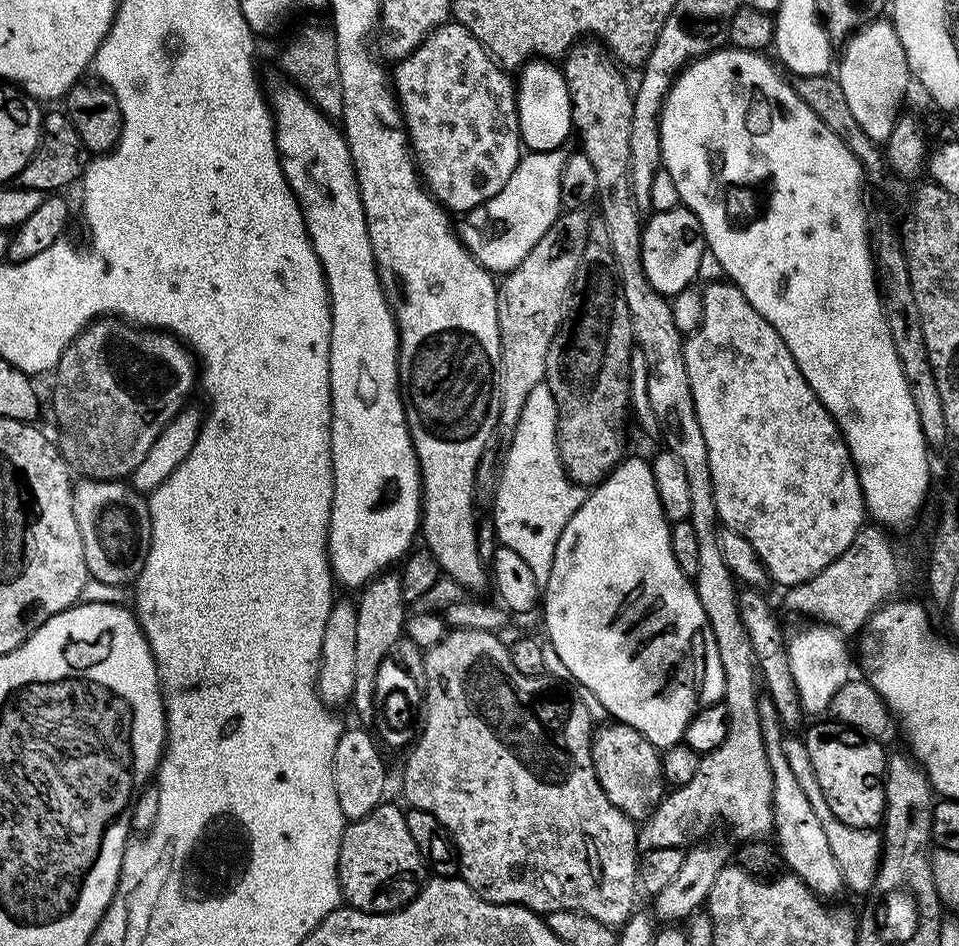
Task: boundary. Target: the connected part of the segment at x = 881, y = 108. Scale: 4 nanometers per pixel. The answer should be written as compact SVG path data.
M887 19L873 20L853 32L843 48L844 53L838 56L838 79L842 94L846 94L846 102L854 114L854 122L866 130L866 138L886 142L890 138L890 130L894 130L896 120L902 115L900 103L908 92L910 81L908 59L896 28Z

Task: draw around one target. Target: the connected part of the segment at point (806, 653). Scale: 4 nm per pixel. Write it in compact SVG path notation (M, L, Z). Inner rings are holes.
M819 622L806 624L806 627L796 631L787 639L788 661L790 662L791 677L794 678L798 690L799 702L805 713L809 715L824 712L833 700L834 694L851 679L850 668L854 662L850 660L850 652L845 637L836 629Z

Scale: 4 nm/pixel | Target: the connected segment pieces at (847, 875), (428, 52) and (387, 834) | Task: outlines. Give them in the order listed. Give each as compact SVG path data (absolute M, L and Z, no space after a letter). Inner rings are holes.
M796 734L789 735L784 742L786 762L790 762L790 771L794 778L798 778L798 786L802 786L807 801L810 802L814 814L822 822L826 833L826 843L829 844L834 854L834 862L838 862L838 870L842 870L844 887L850 893L871 893L872 884L876 881L876 870L880 866L880 853L882 851L882 836L879 831L871 828L859 828L858 826L846 826L836 815L830 806L826 806L826 798L822 798L822 790L818 786L818 778L814 778L814 766L810 766L810 754L806 750L803 739Z
M455 22L435 28L395 68L394 91L404 114L408 143L424 187L452 214L463 214L494 198L494 194L510 182L510 174L514 174L522 155L513 77L512 80L508 77L511 75L493 60L466 26Z
M380 803L377 808L370 810L370 814L345 823L344 826L338 850L340 894L347 907L357 908L360 912L395 912L398 908L404 908L419 894L430 876L422 854L418 854L418 846L414 846L414 838L410 838L404 817L405 809L388 803Z

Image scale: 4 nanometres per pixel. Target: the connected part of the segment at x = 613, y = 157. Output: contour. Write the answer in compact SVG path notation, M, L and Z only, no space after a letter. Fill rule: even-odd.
M588 38L573 45L566 53L562 62L564 81L568 83L568 93L572 103L572 127L575 135L580 135L579 147L590 158L594 166L596 179L595 203L600 203L600 220L604 223L604 232L608 235L608 248L612 251L612 260L616 263L618 283L626 298L626 306L630 310L632 323L632 339L639 355L643 356L646 364L646 394L650 402L650 410L654 410L654 418L658 422L659 439L664 439L663 447L672 452L674 458L681 463L683 473L686 474L687 485L690 490L690 510L688 520L694 526L694 534L698 534L698 570L694 577L698 602L702 602L702 610L706 610L706 618L710 622L710 630L714 634L714 646L718 646L718 662L722 662L724 675L724 699L728 715L726 738L722 738L722 746L703 753L698 762L698 771L686 786L672 788L661 799L657 808L643 821L638 832L638 844L641 849L650 848L684 848L695 846L705 839L704 836L716 823L721 820L726 827L732 828L737 841L764 840L773 835L772 823L772 775L770 762L766 758L766 744L762 738L762 722L758 714L758 702L761 697L756 693L758 688L758 669L752 647L748 641L742 618L738 614L738 581L730 574L730 566L722 559L722 546L718 546L718 538L722 534L720 515L714 502L714 484L710 478L710 460L706 454L706 440L702 438L702 428L698 426L694 398L690 394L690 378L686 374L684 362L684 341L680 336L680 328L676 325L676 316L672 313L669 297L661 296L650 286L644 277L640 262L640 233L642 231L642 209L636 205L630 182L630 122L632 121L632 97L630 84L624 81L619 72L617 61L603 44L595 39Z

